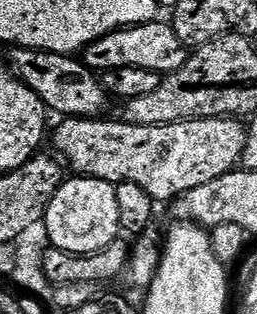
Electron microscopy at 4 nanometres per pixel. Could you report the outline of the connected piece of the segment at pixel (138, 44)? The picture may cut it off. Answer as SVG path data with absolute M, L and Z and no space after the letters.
M161 22L136 23L134 27L120 27L118 31L107 33L102 39L89 43L83 49L83 62L85 66L98 73L104 73L111 69L119 69L120 67L134 67L135 69L158 71L163 77L173 74L173 72L178 71L187 62L191 51L190 48L185 46L185 42L175 33L172 22Z

